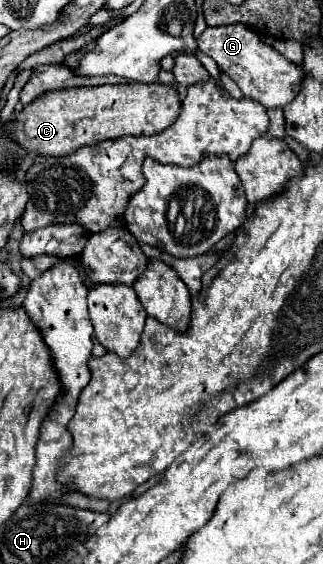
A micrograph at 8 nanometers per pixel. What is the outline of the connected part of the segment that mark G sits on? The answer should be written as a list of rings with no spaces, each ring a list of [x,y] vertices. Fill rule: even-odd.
[[[244,23],[206,27],[206,31],[198,37],[198,47],[206,55],[210,55],[218,63],[218,67],[224,69],[226,75],[230,75],[232,81],[236,81],[246,97],[262,103],[266,109],[282,109],[286,107],[286,103],[292,103],[292,99],[302,91],[306,77],[304,69],[298,63],[288,61],[274,47],[264,45],[258,33]]]

